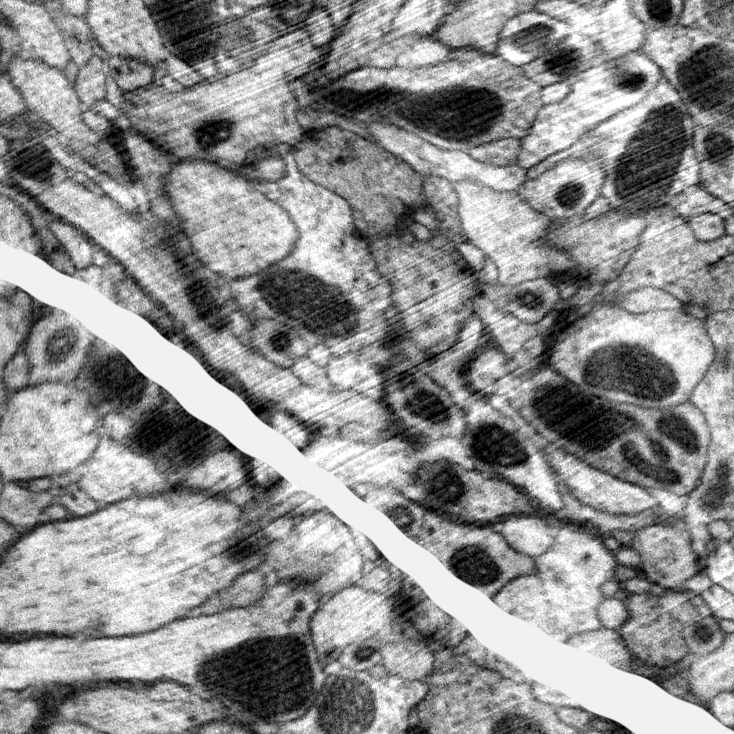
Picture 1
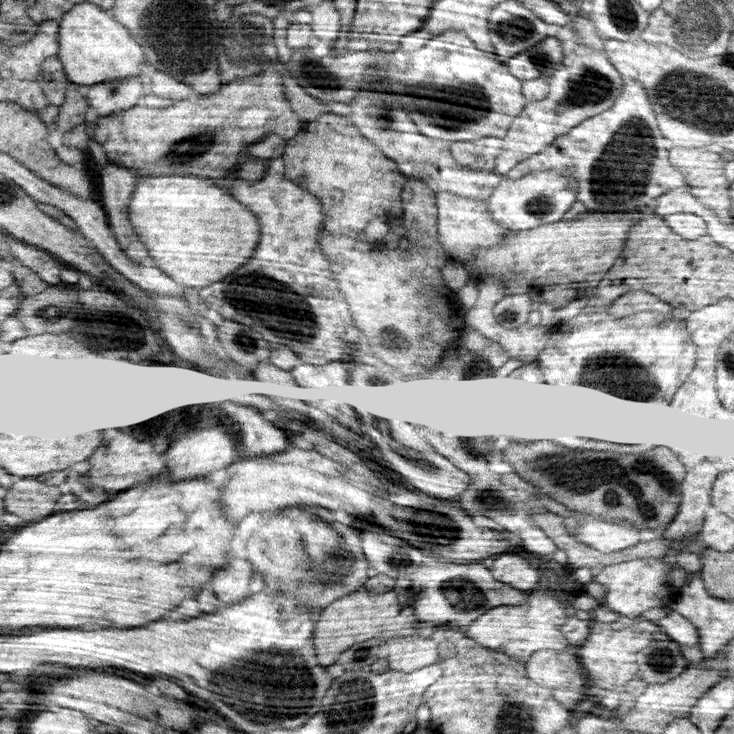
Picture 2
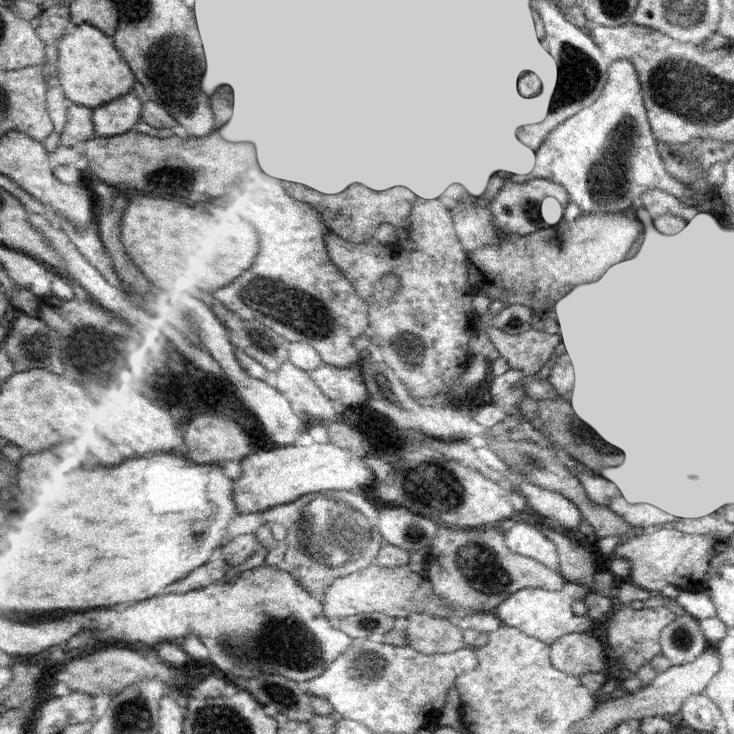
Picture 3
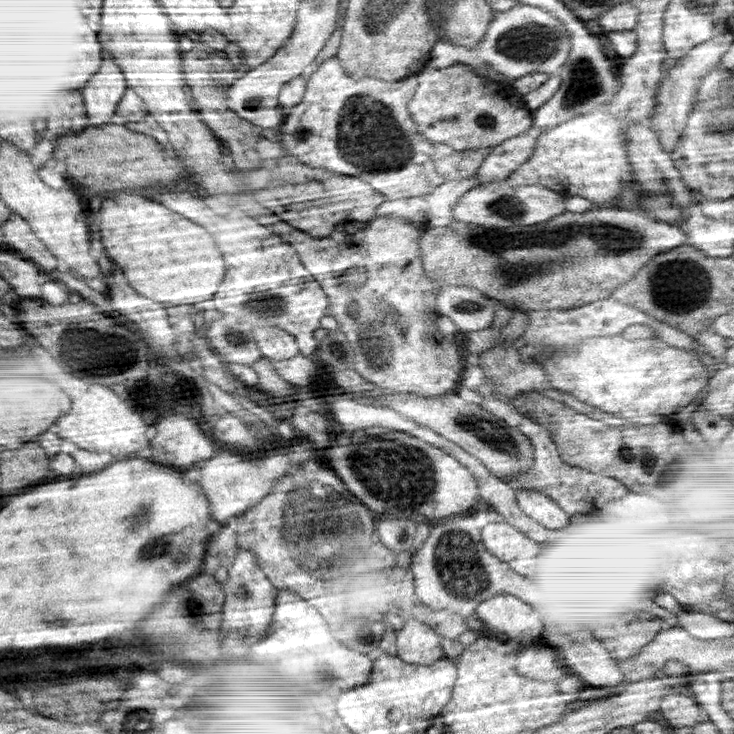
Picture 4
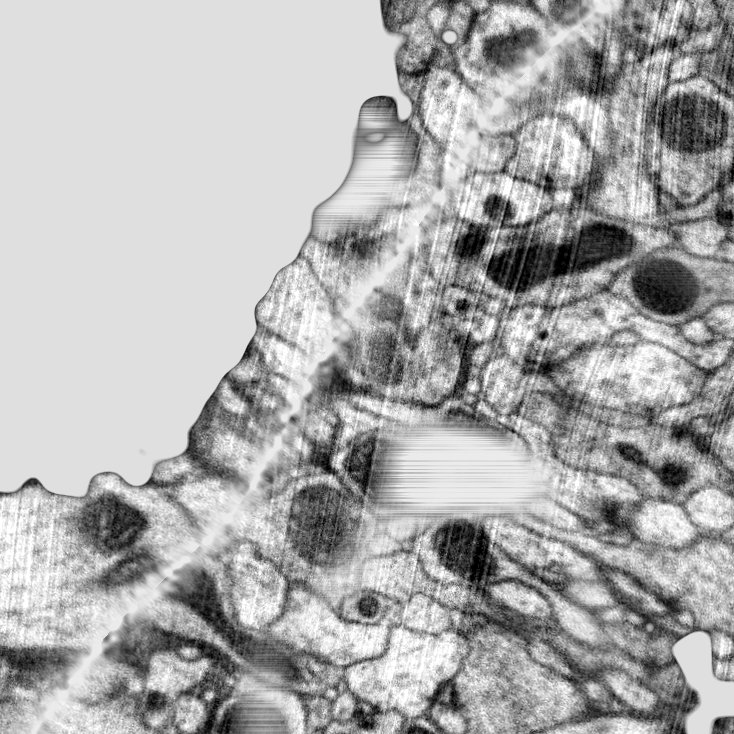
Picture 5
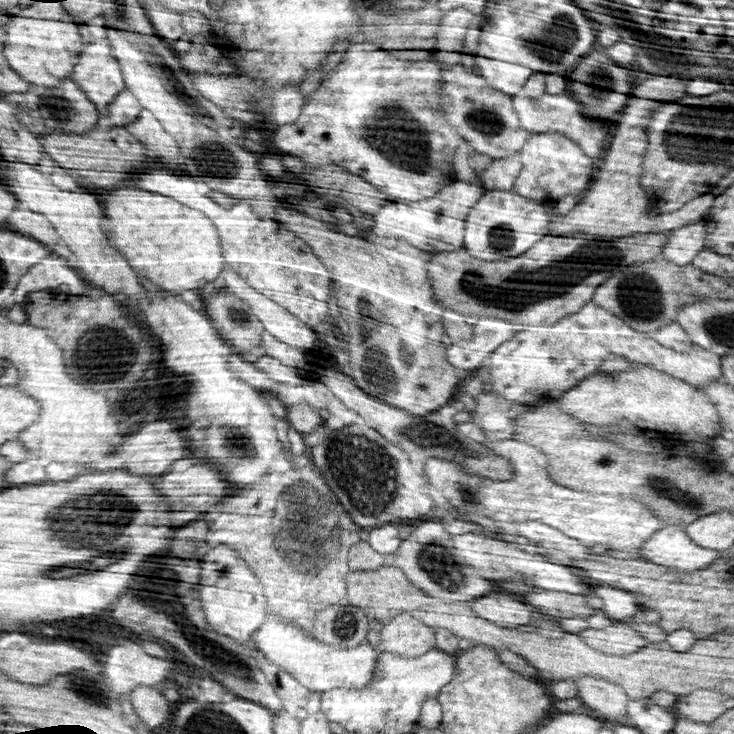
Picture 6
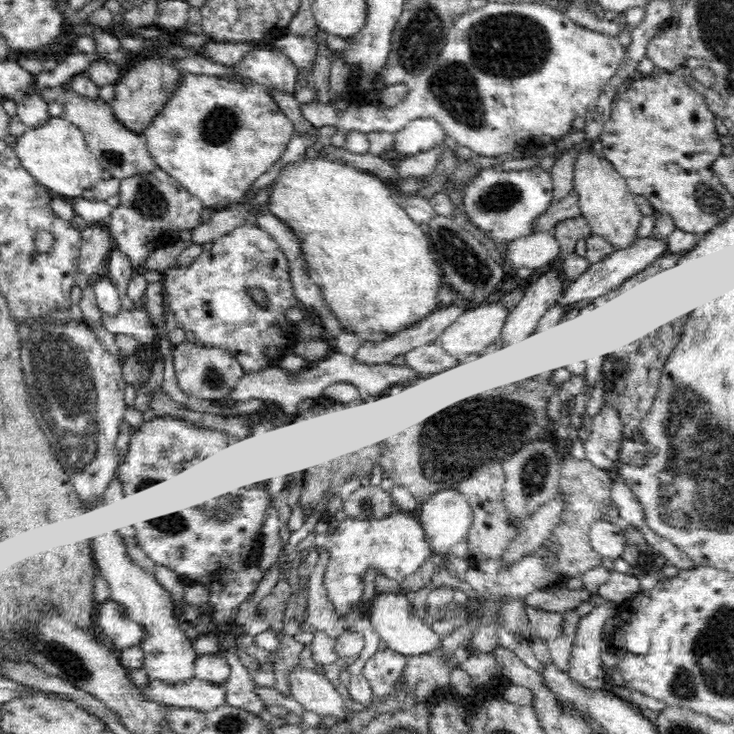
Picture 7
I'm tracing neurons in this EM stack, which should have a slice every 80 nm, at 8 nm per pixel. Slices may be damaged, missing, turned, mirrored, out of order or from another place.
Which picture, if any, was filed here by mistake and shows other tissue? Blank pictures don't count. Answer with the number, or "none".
7

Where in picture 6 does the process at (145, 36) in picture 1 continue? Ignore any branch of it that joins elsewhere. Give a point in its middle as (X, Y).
(43, 40)

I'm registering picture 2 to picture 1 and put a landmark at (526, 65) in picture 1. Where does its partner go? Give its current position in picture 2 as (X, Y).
(513, 57)

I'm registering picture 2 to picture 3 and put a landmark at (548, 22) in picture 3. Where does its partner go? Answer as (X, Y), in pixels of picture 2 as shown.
(552, 30)

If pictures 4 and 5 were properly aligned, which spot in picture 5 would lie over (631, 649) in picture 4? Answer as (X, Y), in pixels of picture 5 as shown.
(659, 668)

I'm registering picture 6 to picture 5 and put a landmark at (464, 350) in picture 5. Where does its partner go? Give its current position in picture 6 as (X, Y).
(460, 375)

